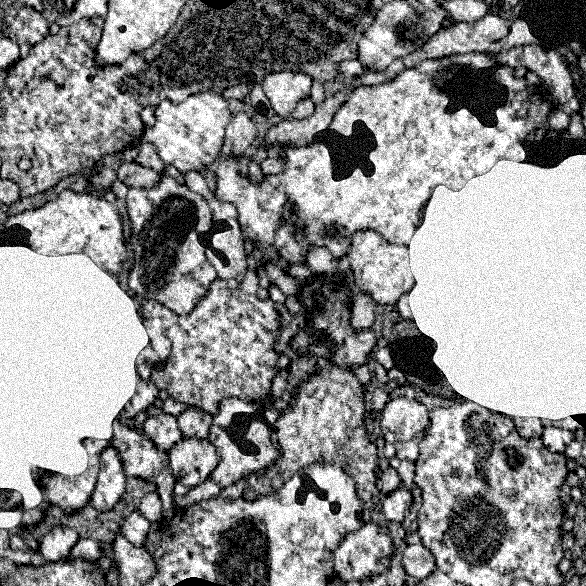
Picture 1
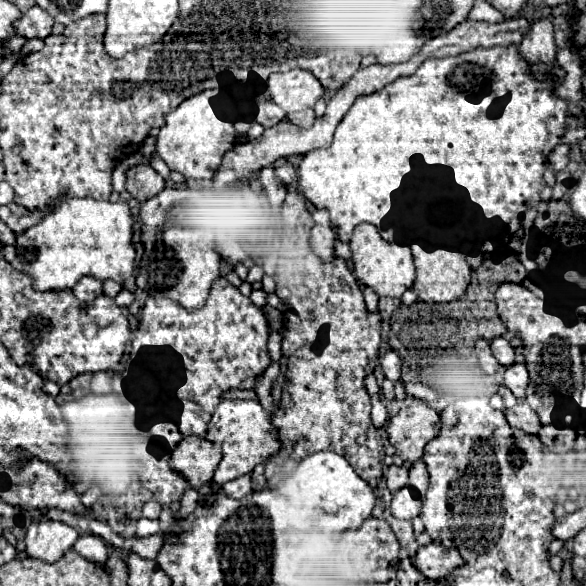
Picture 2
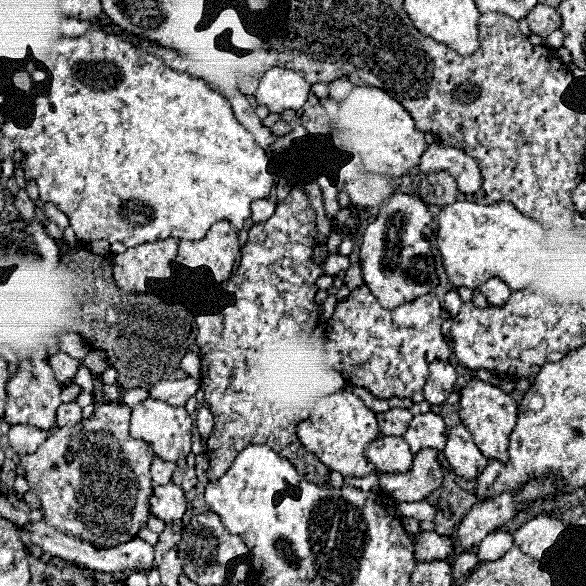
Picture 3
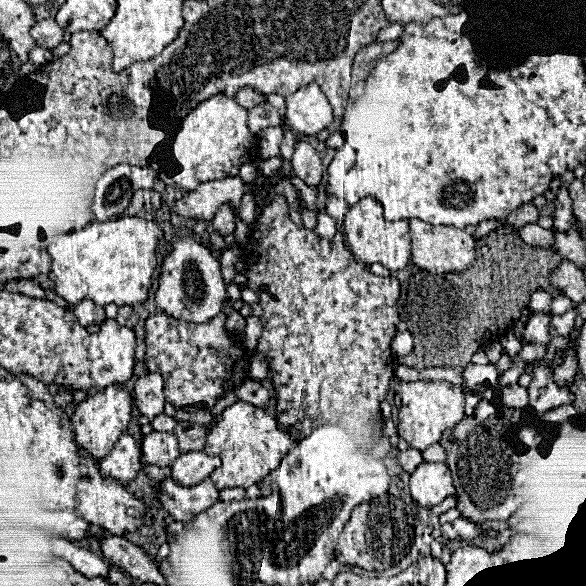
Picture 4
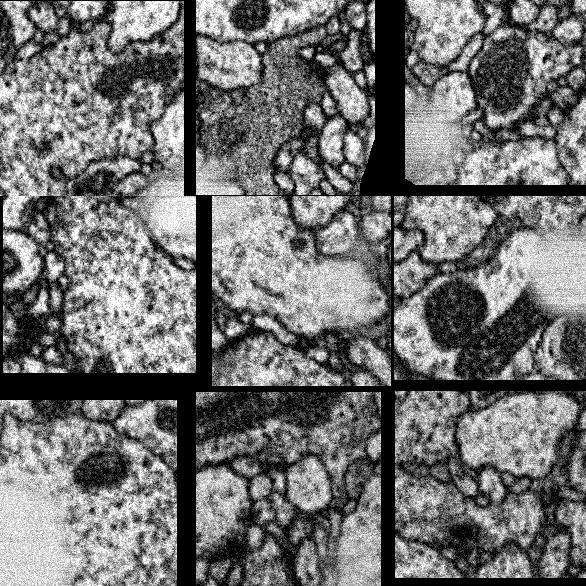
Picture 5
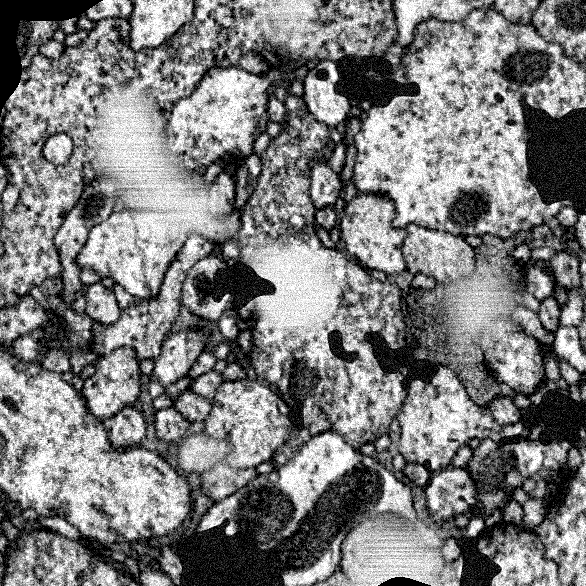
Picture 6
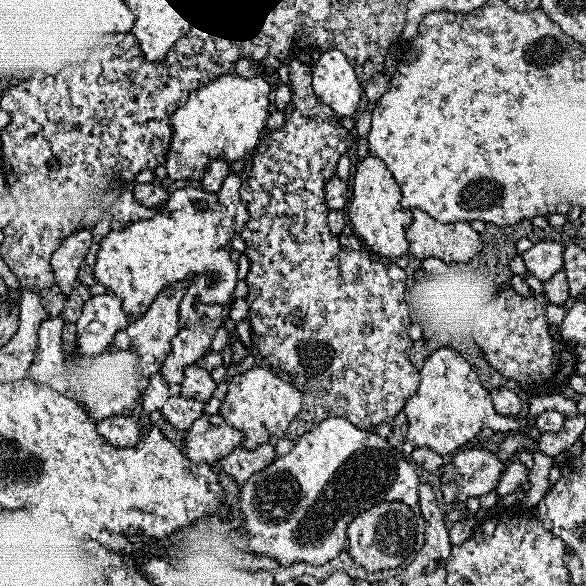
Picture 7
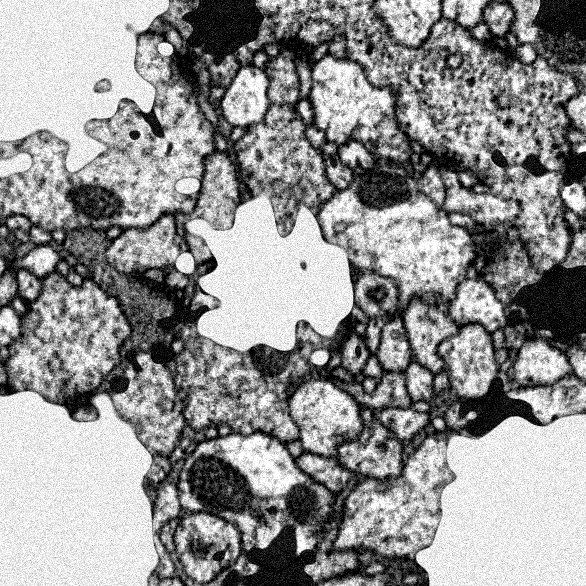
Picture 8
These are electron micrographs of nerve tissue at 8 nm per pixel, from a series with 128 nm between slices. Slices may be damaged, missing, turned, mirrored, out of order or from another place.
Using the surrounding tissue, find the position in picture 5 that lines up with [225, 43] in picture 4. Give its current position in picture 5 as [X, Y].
[217, 418]

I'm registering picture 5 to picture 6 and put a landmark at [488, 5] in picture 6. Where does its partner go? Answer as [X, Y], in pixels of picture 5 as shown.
[78, 404]

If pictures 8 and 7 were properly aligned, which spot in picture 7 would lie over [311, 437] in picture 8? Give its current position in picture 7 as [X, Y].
[279, 425]

